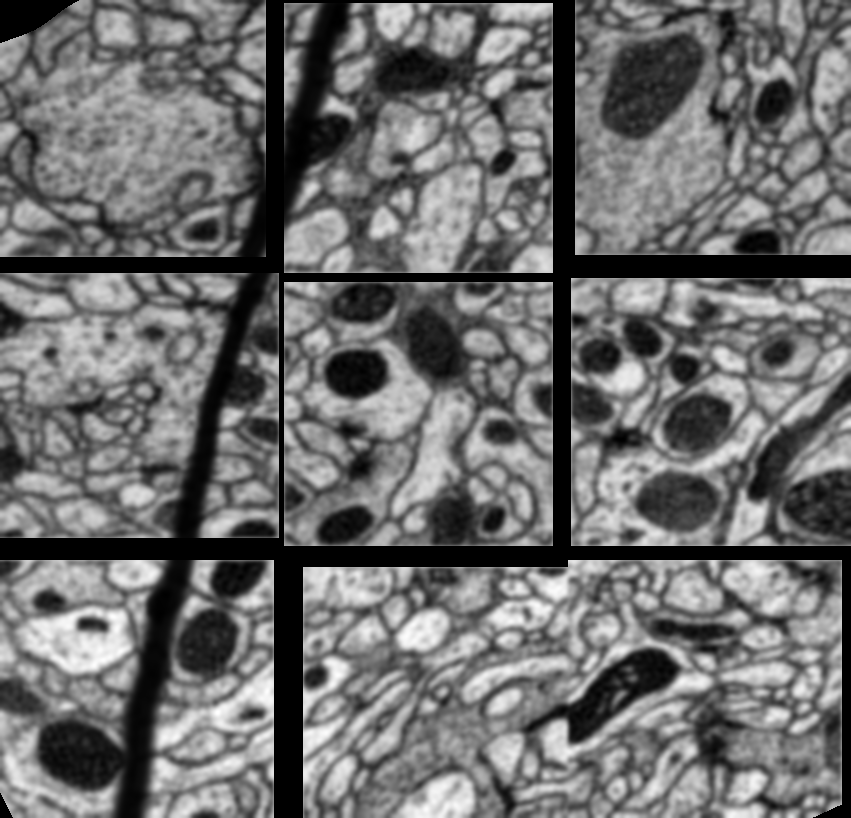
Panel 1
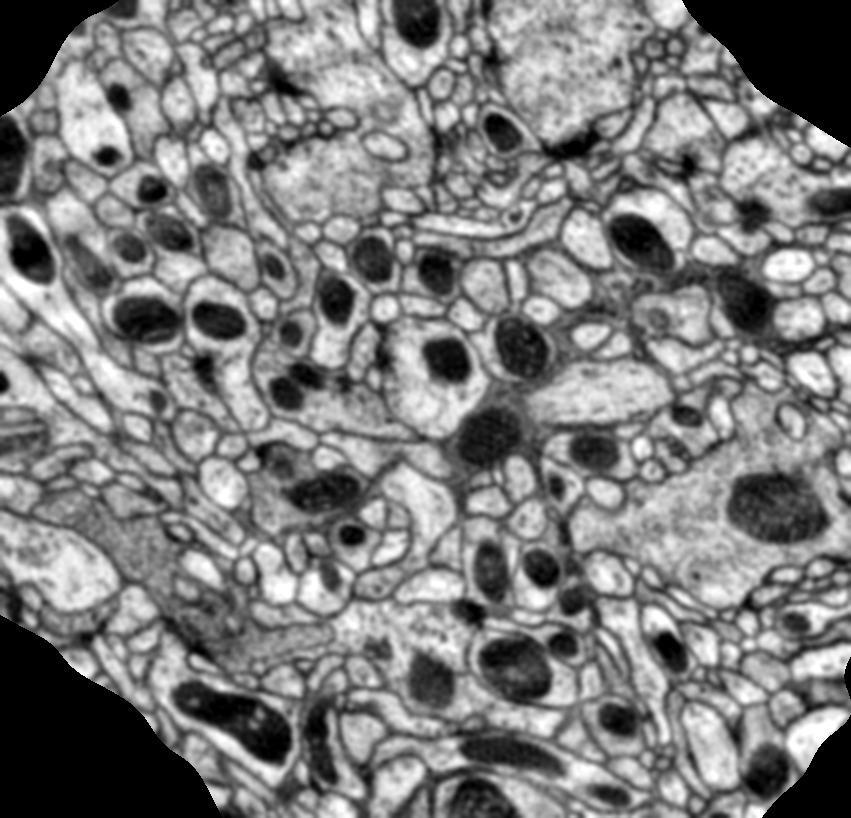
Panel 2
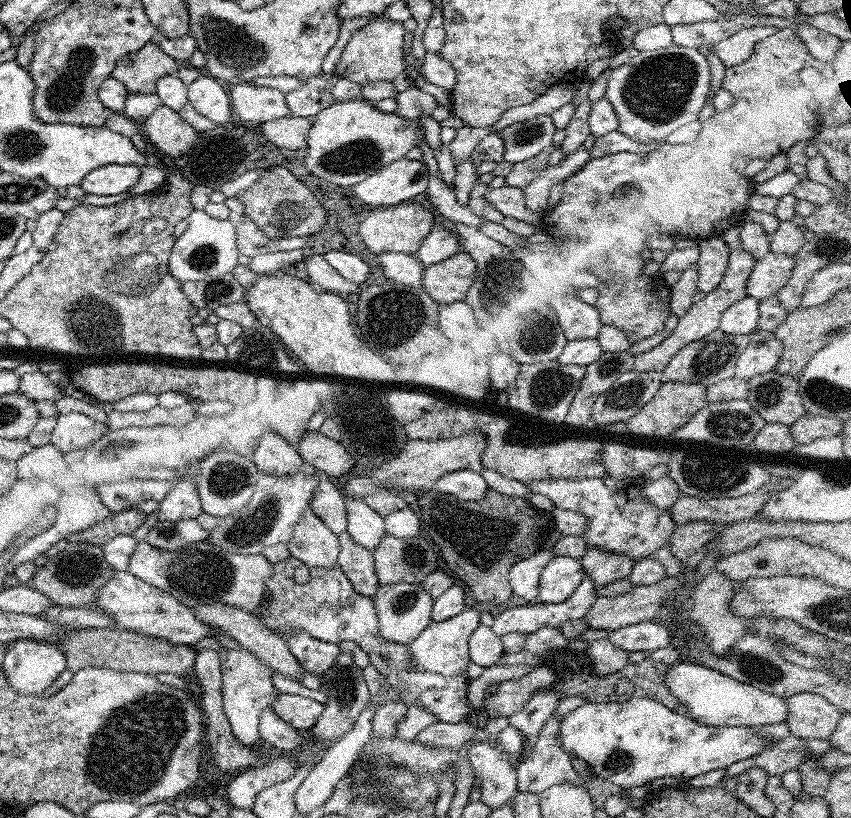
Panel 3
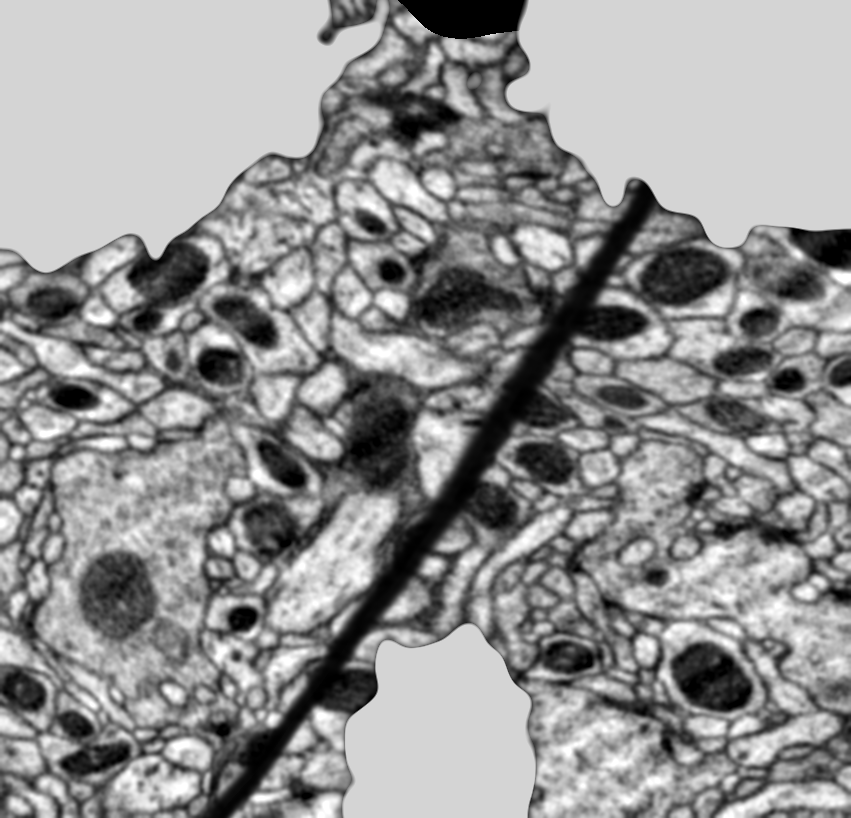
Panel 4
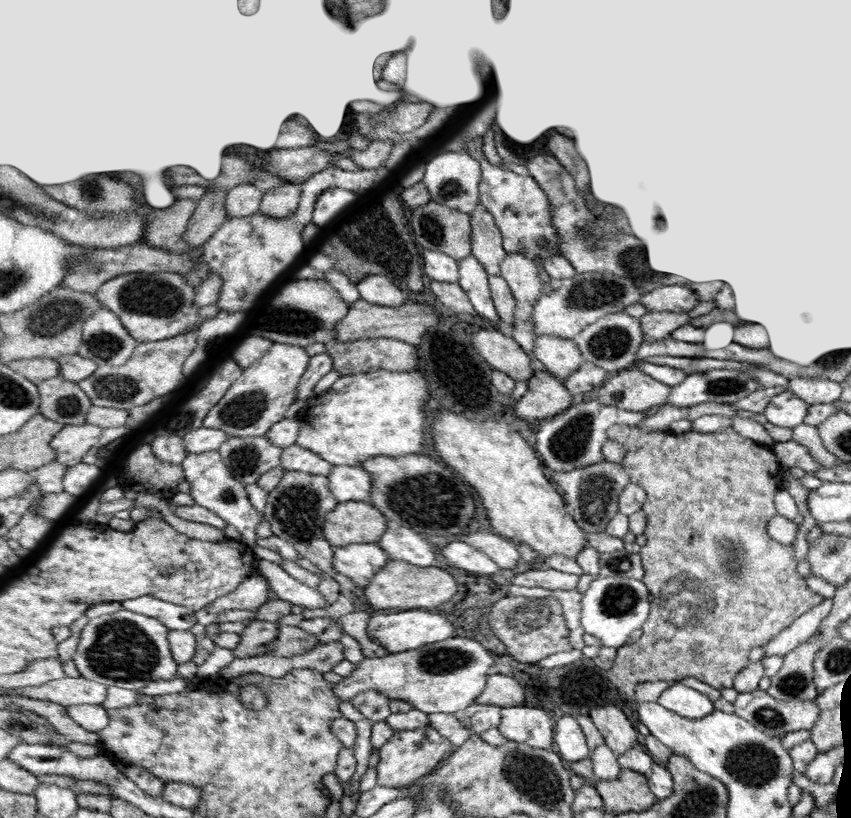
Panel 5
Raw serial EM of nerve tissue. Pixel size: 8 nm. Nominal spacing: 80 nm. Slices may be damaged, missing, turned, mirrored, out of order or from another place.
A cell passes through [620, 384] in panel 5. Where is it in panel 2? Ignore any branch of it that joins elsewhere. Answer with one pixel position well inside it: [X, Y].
[607, 575]

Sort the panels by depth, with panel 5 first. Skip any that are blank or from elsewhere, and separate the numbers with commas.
5, 3, 4, 2, 1

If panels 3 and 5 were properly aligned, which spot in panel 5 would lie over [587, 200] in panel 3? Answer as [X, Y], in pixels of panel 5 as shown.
[205, 570]

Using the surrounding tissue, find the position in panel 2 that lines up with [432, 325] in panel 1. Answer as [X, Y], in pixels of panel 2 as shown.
[521, 419]

